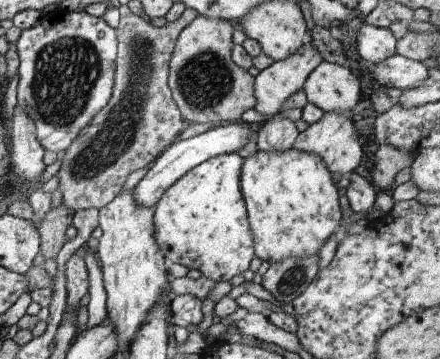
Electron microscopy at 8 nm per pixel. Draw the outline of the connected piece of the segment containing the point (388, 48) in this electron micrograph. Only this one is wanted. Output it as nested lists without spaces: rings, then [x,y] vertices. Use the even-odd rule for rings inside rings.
[[[364,24],[358,29],[357,50],[369,65],[396,54],[397,40],[390,28]]]

